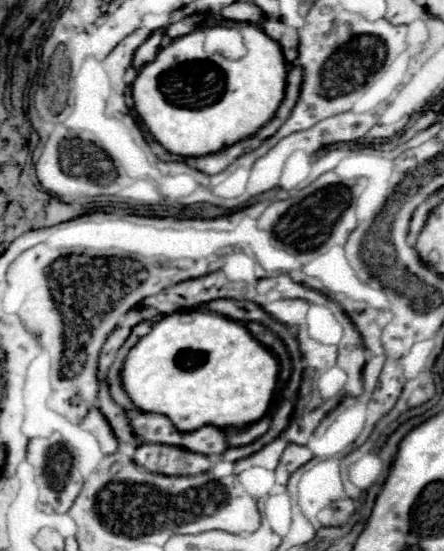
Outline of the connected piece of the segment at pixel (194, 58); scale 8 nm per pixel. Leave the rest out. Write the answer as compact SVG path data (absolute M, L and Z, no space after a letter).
M231 22L229 26L235 26L243 36L243 44L247 46L247 54L243 58L229 60L225 56L207 54L203 50L205 30L197 28L181 38L175 38L167 48L161 48L155 60L145 64L133 82L135 112L141 116L153 138L171 154L205 156L219 152L221 148L231 146L243 138L249 138L275 116L283 100L287 66L281 56L281 46L253 24Z

